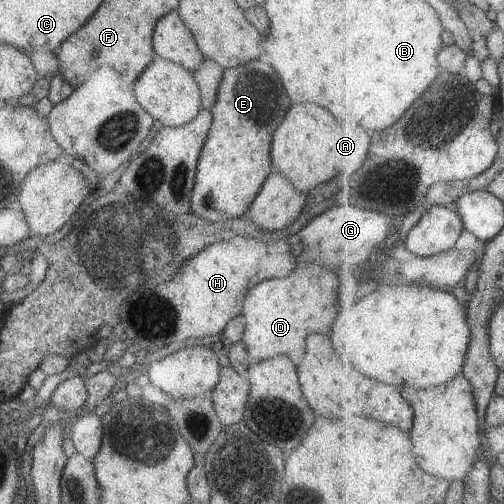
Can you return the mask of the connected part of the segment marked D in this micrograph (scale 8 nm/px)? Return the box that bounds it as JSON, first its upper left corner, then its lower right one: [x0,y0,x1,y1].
[241,264,337,362]

